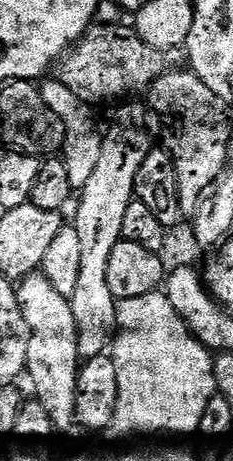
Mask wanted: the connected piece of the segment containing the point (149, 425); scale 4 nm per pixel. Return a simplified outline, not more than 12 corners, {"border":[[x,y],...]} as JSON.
{"border":[[165,292],[122,298],[108,437],[196,435],[215,358]]}

